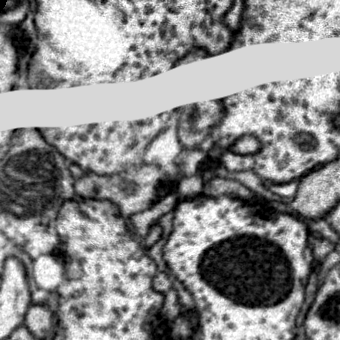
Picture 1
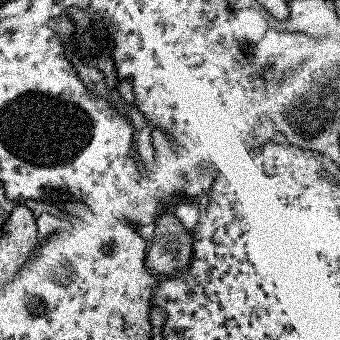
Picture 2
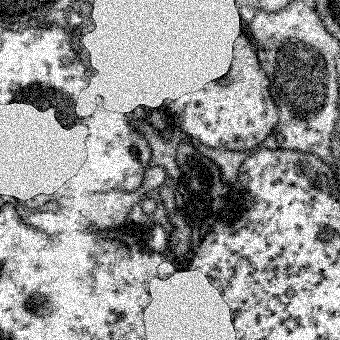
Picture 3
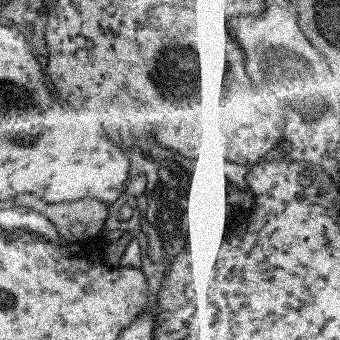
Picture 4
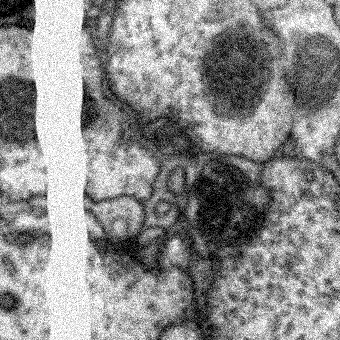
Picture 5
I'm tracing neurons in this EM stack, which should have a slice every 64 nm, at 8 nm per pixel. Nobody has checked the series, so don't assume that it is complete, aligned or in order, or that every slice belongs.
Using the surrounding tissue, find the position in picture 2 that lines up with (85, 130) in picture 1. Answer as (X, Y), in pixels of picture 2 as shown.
(289, 177)

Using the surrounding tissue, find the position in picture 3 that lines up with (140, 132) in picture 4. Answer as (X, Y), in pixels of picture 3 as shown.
(158, 127)

